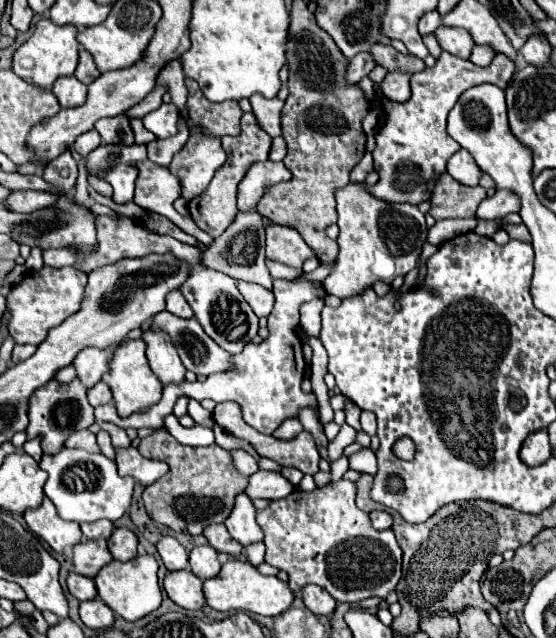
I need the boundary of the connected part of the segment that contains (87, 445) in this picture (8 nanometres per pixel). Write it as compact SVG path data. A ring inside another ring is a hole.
M88 429L72 433L72 437L68 437L68 441L66 441L66 447L78 447L88 453L100 453L100 447L96 443L96 435Z

